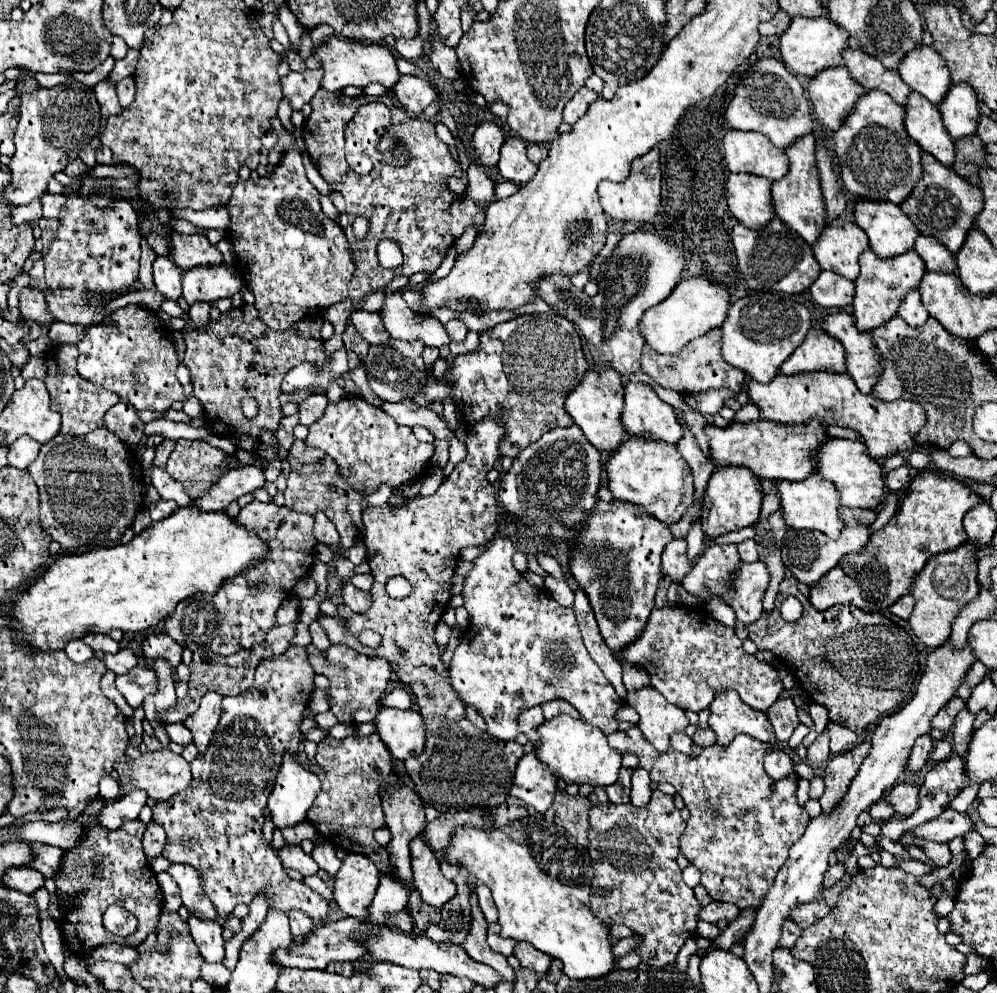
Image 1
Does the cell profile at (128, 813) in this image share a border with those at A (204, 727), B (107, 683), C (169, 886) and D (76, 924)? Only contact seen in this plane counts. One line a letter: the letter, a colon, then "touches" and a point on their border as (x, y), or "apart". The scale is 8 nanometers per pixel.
A: apart
B: apart
C: apart
D: touches (107, 827)

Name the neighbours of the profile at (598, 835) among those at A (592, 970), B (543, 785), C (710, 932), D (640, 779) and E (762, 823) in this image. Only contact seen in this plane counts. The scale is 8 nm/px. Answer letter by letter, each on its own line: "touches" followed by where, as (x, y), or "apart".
A: touches (590, 890)
B: apart
C: touches (696, 927)
D: touches (642, 806)
E: touches (679, 838)

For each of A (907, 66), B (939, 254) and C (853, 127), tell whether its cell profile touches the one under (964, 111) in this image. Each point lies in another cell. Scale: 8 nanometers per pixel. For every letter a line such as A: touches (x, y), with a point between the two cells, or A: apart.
A: touches (944, 95)
B: apart
C: apart

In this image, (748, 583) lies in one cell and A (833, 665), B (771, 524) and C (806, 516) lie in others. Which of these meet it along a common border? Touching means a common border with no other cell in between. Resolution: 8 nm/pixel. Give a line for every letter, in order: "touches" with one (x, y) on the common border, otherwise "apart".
A: touches (756, 619)
B: touches (769, 582)
C: apart

